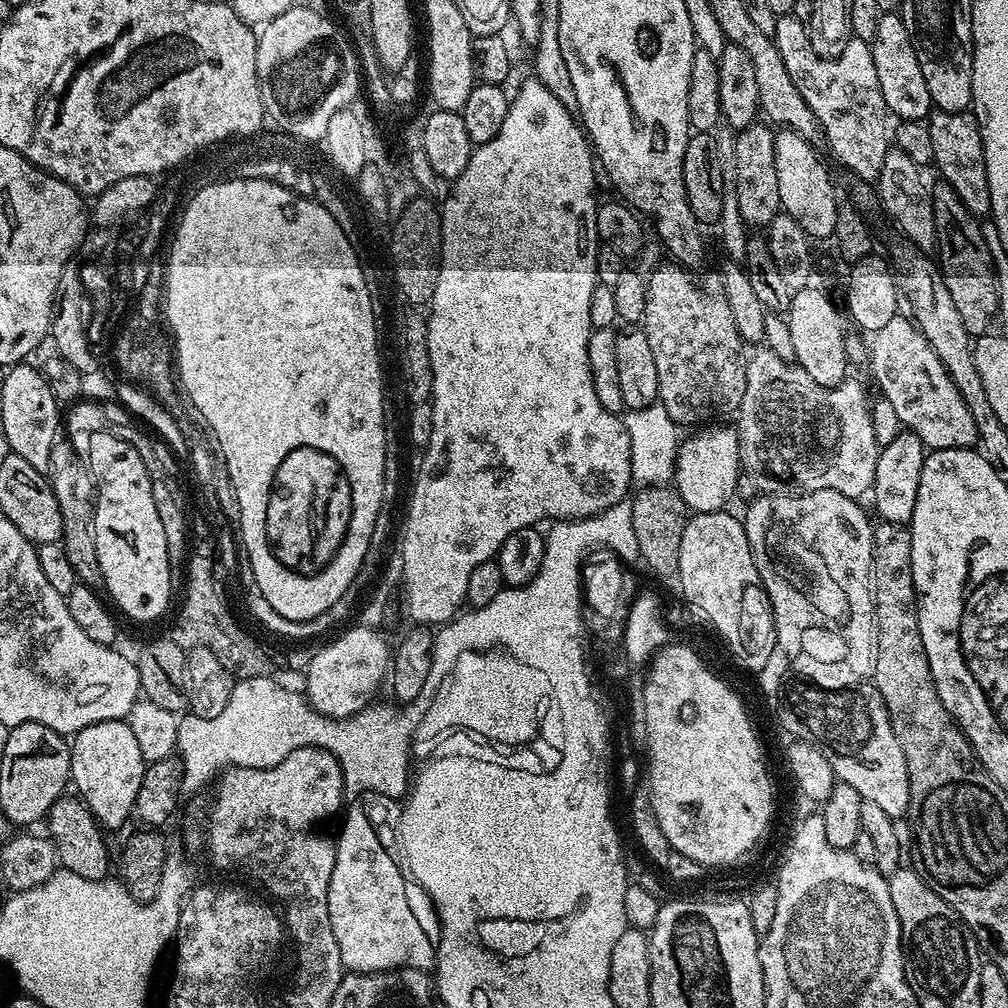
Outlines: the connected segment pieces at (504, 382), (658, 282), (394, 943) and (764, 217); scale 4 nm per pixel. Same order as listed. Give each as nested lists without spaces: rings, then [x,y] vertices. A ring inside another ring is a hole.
[[[529,78],[520,89],[516,96],[511,97],[506,114],[506,122],[502,122],[502,130],[490,142],[475,145],[472,149],[472,157],[462,170],[462,174],[451,185],[452,193],[448,196],[448,201],[442,204],[442,219],[440,229],[444,235],[442,250],[440,251],[440,269],[438,270],[438,286],[432,295],[430,311],[427,313],[426,331],[428,334],[428,353],[430,354],[430,366],[432,367],[432,429],[428,446],[424,451],[422,466],[417,472],[417,480],[413,482],[414,498],[412,500],[412,520],[408,520],[408,536],[404,548],[404,568],[408,568],[408,608],[412,608],[411,617],[414,622],[427,622],[432,626],[443,626],[457,615],[458,610],[465,607],[468,599],[468,586],[470,574],[474,574],[474,566],[482,566],[482,562],[493,559],[499,553],[500,548],[514,534],[523,528],[530,528],[539,525],[539,520],[544,520],[547,516],[552,516],[553,521],[574,520],[582,516],[596,516],[599,512],[605,512],[610,506],[621,503],[629,495],[628,487],[634,484],[632,478],[632,451],[630,450],[630,434],[628,425],[617,413],[607,412],[598,402],[598,394],[594,394],[594,382],[590,378],[590,358],[588,357],[588,343],[592,333],[592,323],[590,322],[590,294],[594,294],[598,283],[596,278],[596,250],[598,247],[598,237],[596,234],[596,210],[598,199],[596,200],[596,170],[598,174],[598,164],[594,159],[594,149],[586,135],[579,119],[542,86],[542,82],[535,78]]]
[[[667,262],[668,264],[660,264],[656,268],[656,273],[653,276],[647,277],[648,289],[646,290],[646,314],[642,321],[642,327],[646,338],[650,338],[650,350],[654,350],[654,364],[658,366],[658,390],[660,391],[658,400],[663,404],[664,409],[670,418],[678,426],[684,424],[696,424],[694,426],[704,426],[709,422],[715,421],[715,416],[728,416],[739,412],[740,403],[742,402],[742,394],[746,394],[746,366],[748,361],[746,359],[746,345],[743,338],[738,334],[738,326],[734,326],[734,314],[730,310],[727,301],[724,300],[723,295],[716,294],[711,296],[708,292],[703,292],[702,289],[696,285],[696,280],[689,269],[675,263]]]
[[[371,790],[361,796],[364,797],[349,806],[348,813],[347,808],[343,813],[344,825],[340,828],[340,836],[338,832],[335,837],[336,857],[328,887],[330,926],[334,930],[334,938],[338,938],[342,962],[349,973],[389,972],[391,968],[435,969],[436,941],[440,939],[440,917],[436,914],[436,907],[428,891],[408,875],[401,861],[397,857],[396,861],[376,837],[376,824],[382,823],[384,816],[380,812],[372,812],[372,808],[390,807],[393,797]]]
[[[763,123],[751,124],[735,133],[736,187],[734,193],[738,200],[738,210],[741,211],[747,227],[752,230],[767,229],[771,221],[782,212],[778,194],[778,169],[775,166],[776,132],[767,123],[764,123],[765,125]]]

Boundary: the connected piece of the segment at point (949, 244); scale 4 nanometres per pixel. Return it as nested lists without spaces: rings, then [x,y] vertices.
[[[943,182],[933,183],[930,191],[932,193],[932,205],[934,206],[934,224],[936,226],[936,242],[938,245],[938,267],[944,277],[946,289],[954,298],[955,308],[959,311],[963,325],[972,338],[985,335],[988,328],[993,327],[998,316],[998,286],[996,285],[996,267],[992,261],[990,250],[986,246],[986,238],[982,238],[980,229],[981,221],[962,206],[962,198],[954,194],[954,190]]]

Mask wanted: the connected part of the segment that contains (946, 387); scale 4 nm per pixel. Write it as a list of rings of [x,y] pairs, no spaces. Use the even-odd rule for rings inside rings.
[[[907,315],[892,318],[882,330],[871,333],[870,340],[872,349],[868,352],[868,360],[885,402],[907,431],[918,434],[925,449],[970,448],[979,441],[974,418],[962,394],[930,342]]]

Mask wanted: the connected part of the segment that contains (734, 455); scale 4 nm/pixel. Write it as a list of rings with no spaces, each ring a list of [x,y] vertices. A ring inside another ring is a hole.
[[[710,424],[692,435],[688,440],[681,441],[677,447],[674,487],[683,502],[693,513],[723,511],[728,502],[736,496],[736,480],[742,471],[740,466],[740,436],[736,432],[735,425],[718,426]]]

